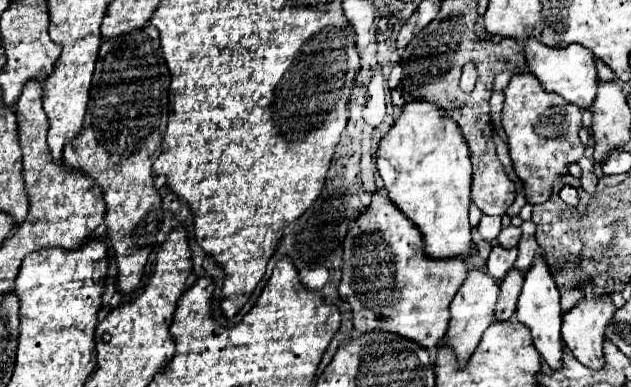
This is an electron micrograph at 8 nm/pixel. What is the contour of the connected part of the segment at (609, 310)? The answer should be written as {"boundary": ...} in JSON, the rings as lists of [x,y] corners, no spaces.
{"boundary":[[[599,296],[597,300],[583,300],[573,310],[563,314],[563,342],[573,352],[573,356],[591,370],[601,370],[605,366],[603,358],[603,342],[605,342],[605,328],[611,324],[615,314],[615,306],[609,296]]]}

